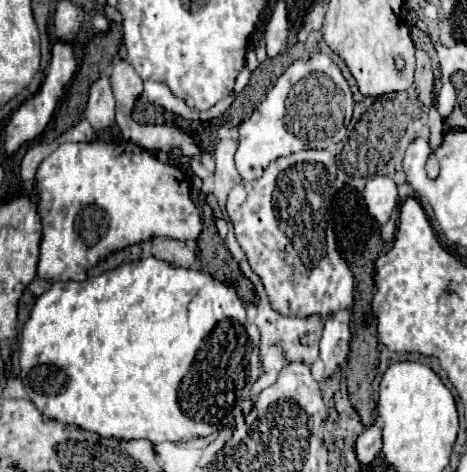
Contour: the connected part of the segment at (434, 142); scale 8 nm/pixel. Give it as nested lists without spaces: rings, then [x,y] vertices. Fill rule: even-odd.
[[[433,102],[430,109],[428,123],[430,127],[430,147],[432,147],[432,149],[438,149],[438,145],[442,143],[443,138],[443,121],[440,115],[438,115],[438,109],[435,102]]]

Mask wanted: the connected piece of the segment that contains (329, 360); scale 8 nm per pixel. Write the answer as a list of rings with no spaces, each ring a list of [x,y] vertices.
[[[328,319],[320,339],[320,359],[324,363],[324,381],[336,375],[336,369],[348,357],[350,327],[336,319]]]

